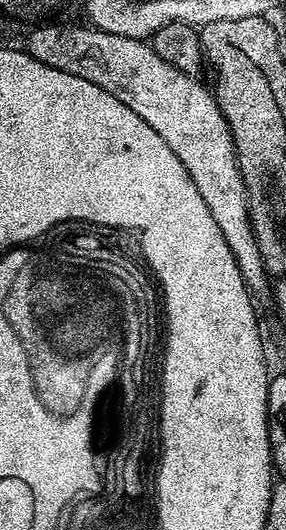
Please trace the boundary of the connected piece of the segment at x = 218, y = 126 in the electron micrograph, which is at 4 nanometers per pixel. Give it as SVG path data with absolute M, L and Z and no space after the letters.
M40 24L24 38L22 49L30 56L37 58L42 64L50 68L58 68L58 72L70 72L70 76L82 76L82 80L90 80L90 84L98 84L110 96L118 96L130 112L138 112L170 149L174 156L182 160L182 168L190 172L190 180L194 180L194 188L206 200L206 208L210 208L210 216L218 223L222 236L226 236L226 244L230 244L230 252L234 252L234 260L238 264L238 272L242 272L242 280L248 285L253 295L267 291L270 286L270 275L264 267L262 252L258 252L258 240L254 240L254 228L250 224L250 212L248 211L248 193L244 187L244 181L240 175L240 169L236 166L236 149L232 144L230 130L220 111L220 105L216 102L215 93L208 90L191 74L183 74L174 64L166 64L158 52L152 50L147 41L139 42L130 40L126 36L118 36L110 32L102 32L91 24L84 26L48 26L52 24Z

